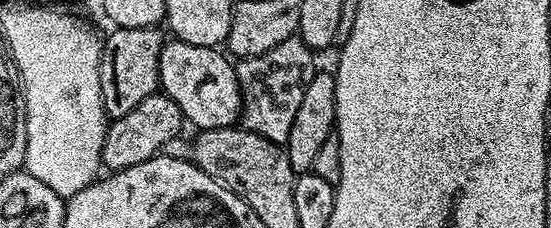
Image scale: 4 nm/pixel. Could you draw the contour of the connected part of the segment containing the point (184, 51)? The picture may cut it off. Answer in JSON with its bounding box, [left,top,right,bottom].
[158,38,240,131]

